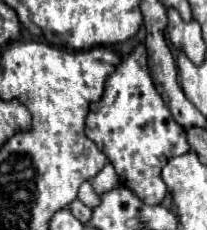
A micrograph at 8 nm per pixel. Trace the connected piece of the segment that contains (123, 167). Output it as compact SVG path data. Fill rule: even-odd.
M140 44L130 56L122 60L122 64L108 76L106 80L106 90L100 102L90 106L90 114L86 118L86 136L94 140L98 150L102 150L112 166L116 168L116 174L120 176L120 182L130 188L144 204L160 204L166 196L166 184L162 182L162 166L172 158L186 154L190 150L188 140L186 140L186 130L178 126L178 122L172 118L168 106L164 104L162 96L156 92L152 78L148 74L148 64L146 64L146 48Z

